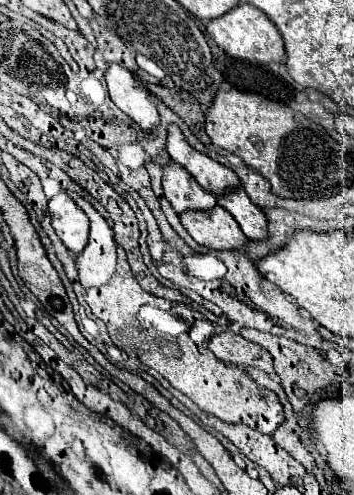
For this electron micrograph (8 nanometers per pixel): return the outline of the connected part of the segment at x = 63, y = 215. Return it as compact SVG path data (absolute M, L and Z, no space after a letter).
M59 193L49 199L49 213L53 227L69 251L81 253L89 237L89 219L81 207L67 193Z

